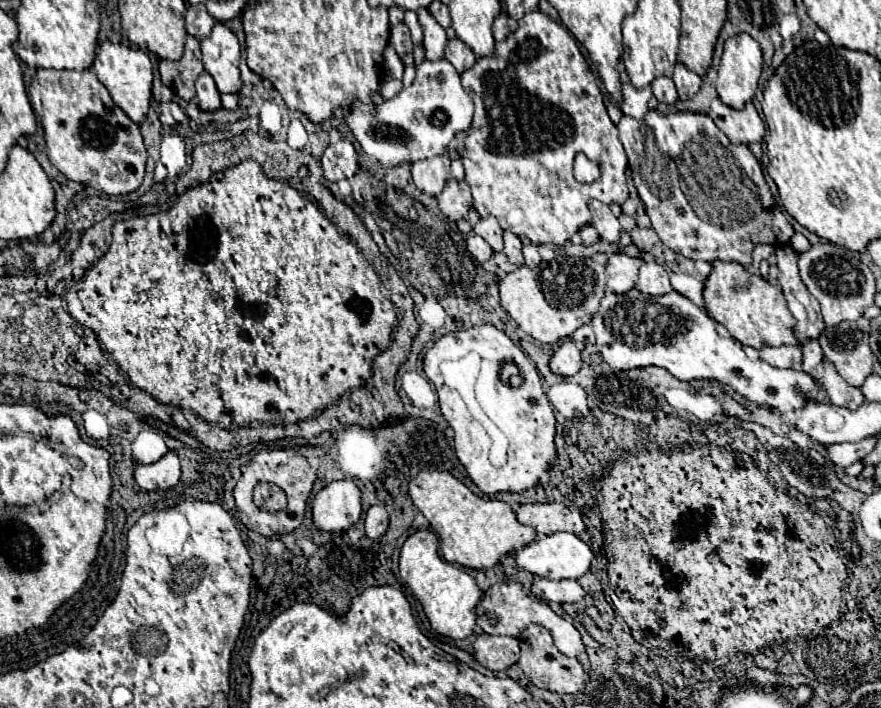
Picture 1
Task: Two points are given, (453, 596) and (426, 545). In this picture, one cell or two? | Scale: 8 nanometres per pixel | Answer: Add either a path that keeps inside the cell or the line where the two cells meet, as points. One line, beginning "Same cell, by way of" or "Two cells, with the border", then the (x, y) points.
Same cell, by way of (451, 581)

